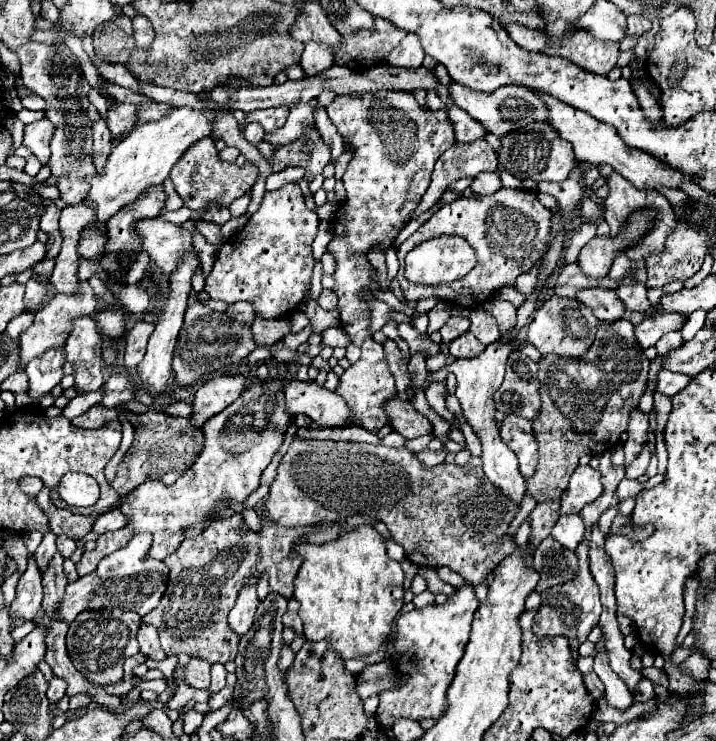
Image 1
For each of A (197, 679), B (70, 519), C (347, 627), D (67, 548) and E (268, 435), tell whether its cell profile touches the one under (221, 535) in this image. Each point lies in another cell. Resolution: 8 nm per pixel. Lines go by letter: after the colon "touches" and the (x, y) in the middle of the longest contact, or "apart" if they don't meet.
A: touches (202, 659)
B: apart
C: touches (300, 558)
D: apart
E: touches (174, 550)

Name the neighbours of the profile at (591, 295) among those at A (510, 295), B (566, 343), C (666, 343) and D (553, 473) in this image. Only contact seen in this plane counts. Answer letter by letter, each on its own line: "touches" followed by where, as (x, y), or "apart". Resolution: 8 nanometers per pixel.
A: apart
B: touches (589, 308)
C: apart
D: touches (610, 321)

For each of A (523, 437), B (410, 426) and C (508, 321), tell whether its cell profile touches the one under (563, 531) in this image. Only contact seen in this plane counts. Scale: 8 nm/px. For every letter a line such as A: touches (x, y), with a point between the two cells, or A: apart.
A: apart
B: apart
C: apart

